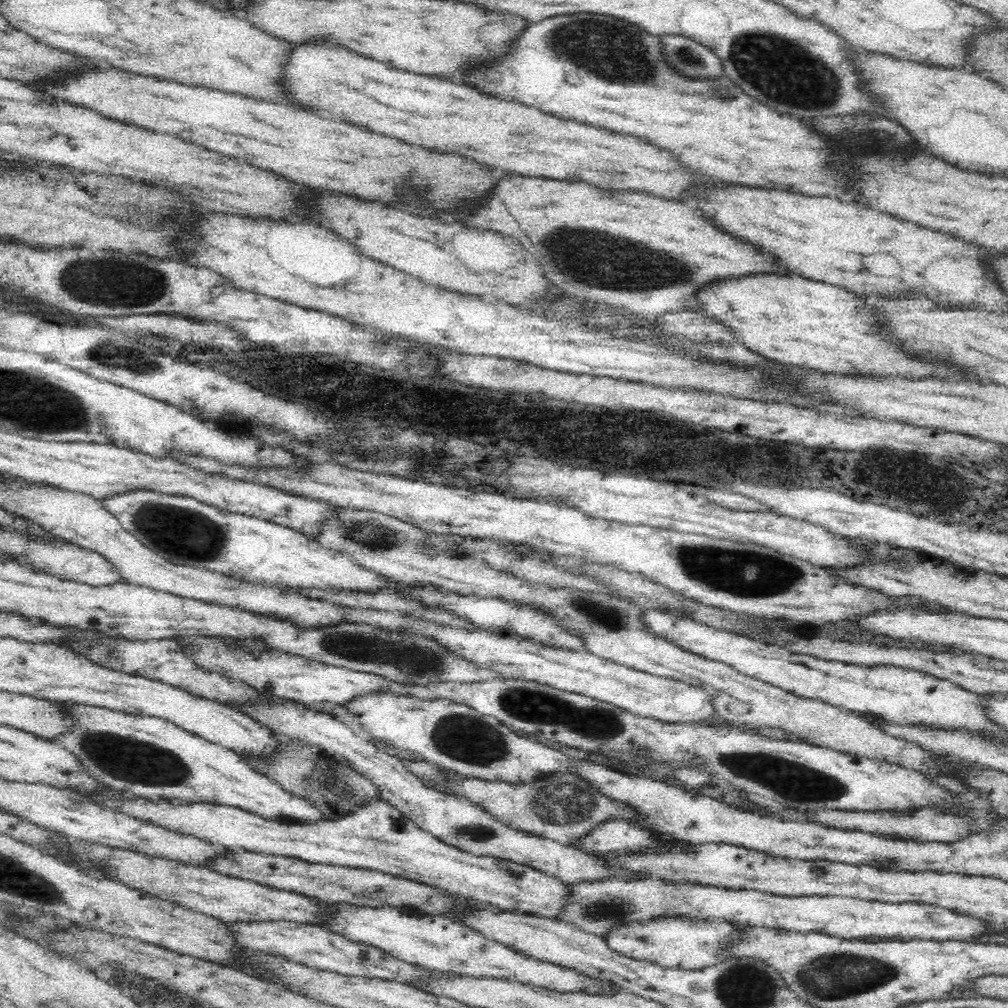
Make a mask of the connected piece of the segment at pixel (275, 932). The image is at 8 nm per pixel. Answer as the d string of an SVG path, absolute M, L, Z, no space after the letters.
M257 920L234 921L225 923L233 939L242 948L255 951L272 953L305 966L338 972L344 976L362 976L366 978L380 978L419 987L422 982L429 979L429 970L424 970L417 965L410 965L402 960L397 960L386 955L383 950L367 944L355 943L339 934L334 934L320 924L301 923L293 920Z

